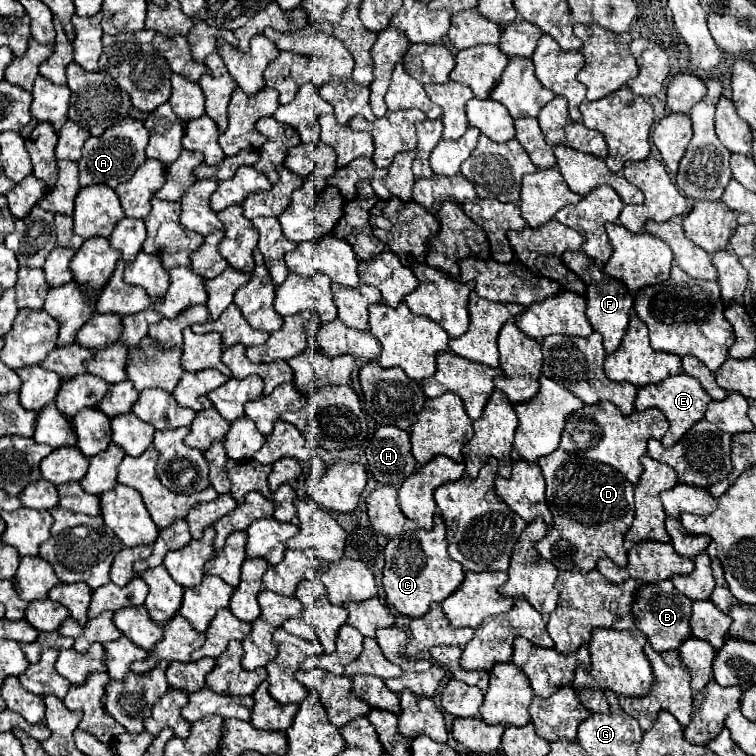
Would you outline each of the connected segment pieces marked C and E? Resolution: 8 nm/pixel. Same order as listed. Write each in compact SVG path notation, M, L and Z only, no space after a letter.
M440 514L434 516L434 528L402 532L384 546L384 578L382 586L386 592L386 604L396 612L416 618L430 610L430 604L448 598L464 580L464 570L458 562L448 556L448 542L444 520Z
M676 374L672 378L666 378L664 382L658 384L648 384L644 388L638 390L636 400L634 400L634 408L636 410L646 410L646 408L660 408L668 422L668 434L664 434L664 438L660 440L664 446L672 446L676 444L676 440L680 440L680 436L684 436L684 432L688 432L688 428L692 428L692 424L696 424L696 420L700 420L706 412L706 404L710 404L710 396L706 394L706 390L700 386L700 382L688 374Z

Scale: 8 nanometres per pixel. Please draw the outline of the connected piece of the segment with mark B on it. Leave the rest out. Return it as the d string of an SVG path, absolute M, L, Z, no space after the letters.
M662 580L656 584L642 584L636 594L634 594L634 604L632 604L632 614L636 620L636 628L648 638L648 644L656 652L664 650L676 650L684 638L690 636L690 606L692 602L676 592L672 580Z

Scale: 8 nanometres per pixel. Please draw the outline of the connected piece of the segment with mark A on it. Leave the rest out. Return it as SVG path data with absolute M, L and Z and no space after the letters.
M122 118L114 126L110 126L102 136L88 138L82 148L82 158L78 162L80 170L80 186L88 184L108 184L116 188L124 180L130 180L132 172L146 160L146 144L148 144L148 130L142 120Z

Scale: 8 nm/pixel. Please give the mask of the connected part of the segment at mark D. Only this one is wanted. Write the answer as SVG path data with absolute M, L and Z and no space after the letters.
M562 448L554 450L550 456L538 460L542 476L546 480L546 500L548 508L554 516L554 524L548 528L546 536L536 544L540 556L550 560L558 570L574 570L578 566L580 572L590 572L596 568L600 558L610 558L618 566L628 562L628 554L624 548L624 534L634 518L634 486L612 466L564 452Z

